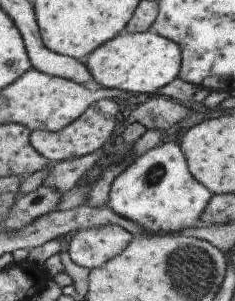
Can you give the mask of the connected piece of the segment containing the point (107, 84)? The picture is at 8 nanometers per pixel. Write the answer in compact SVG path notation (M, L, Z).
M152 30L129 34L121 32L92 50L82 63L91 78L103 88L117 88L127 92L143 92L149 96L158 94L159 88L177 77L180 67L179 46Z

